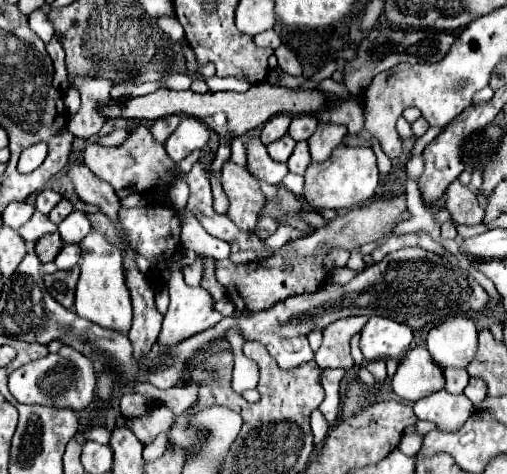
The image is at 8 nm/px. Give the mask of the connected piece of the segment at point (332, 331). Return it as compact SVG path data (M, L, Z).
M345 317L325 327L323 331L323 343L319 351L315 353L315 361L321 369L351 369L353 359L349 355L349 341L355 333L363 329L367 323L367 317Z

